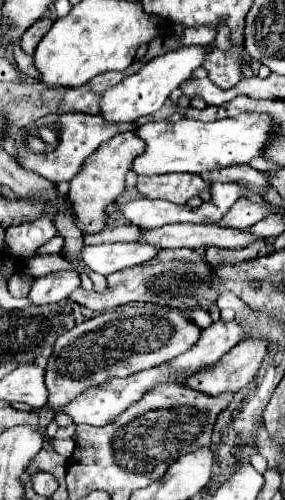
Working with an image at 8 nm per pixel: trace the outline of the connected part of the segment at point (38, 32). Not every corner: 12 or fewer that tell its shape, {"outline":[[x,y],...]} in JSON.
{"outline":[[50,17],[38,19],[20,39],[20,47],[34,55],[34,47],[52,27]]}

